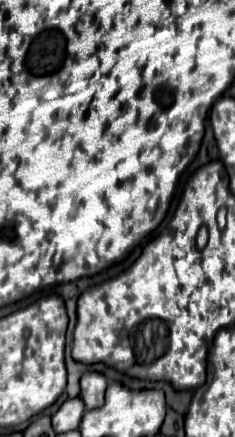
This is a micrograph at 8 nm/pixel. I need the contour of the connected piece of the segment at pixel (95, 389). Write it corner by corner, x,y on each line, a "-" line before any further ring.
89,371
81,377
81,399
85,403
85,409
95,409
103,405
103,395
107,389
107,379
97,373
97,371

